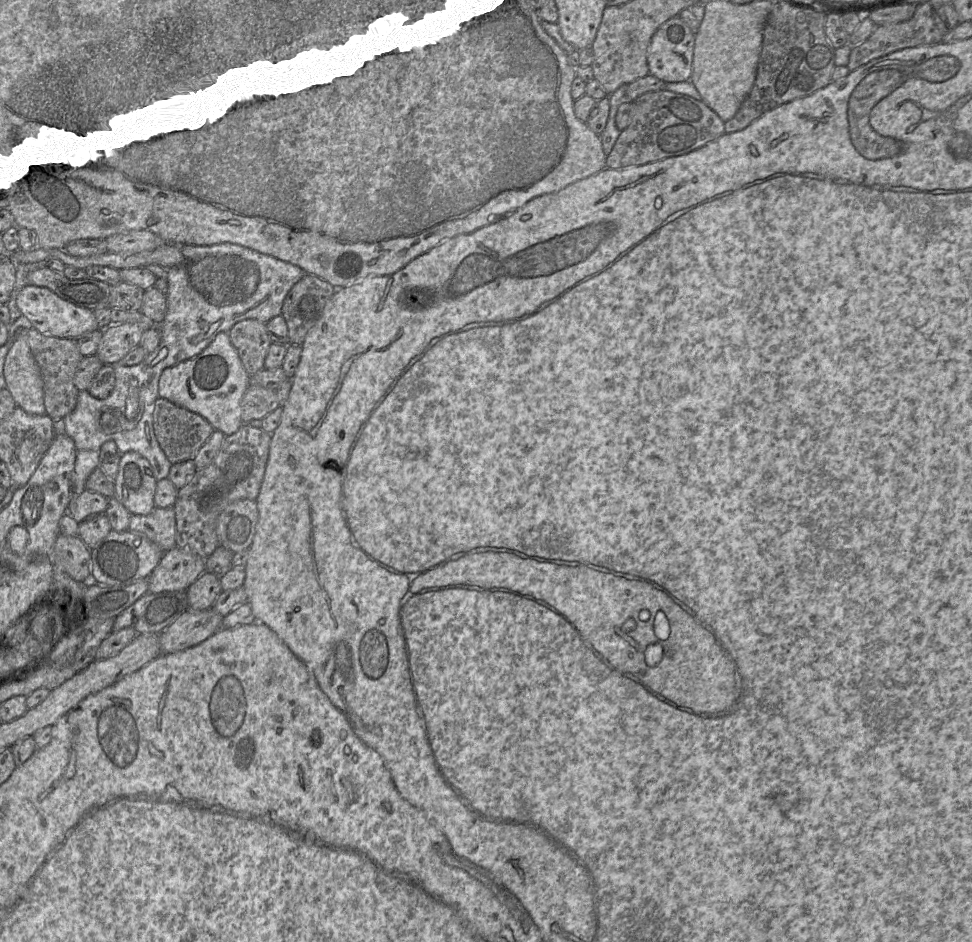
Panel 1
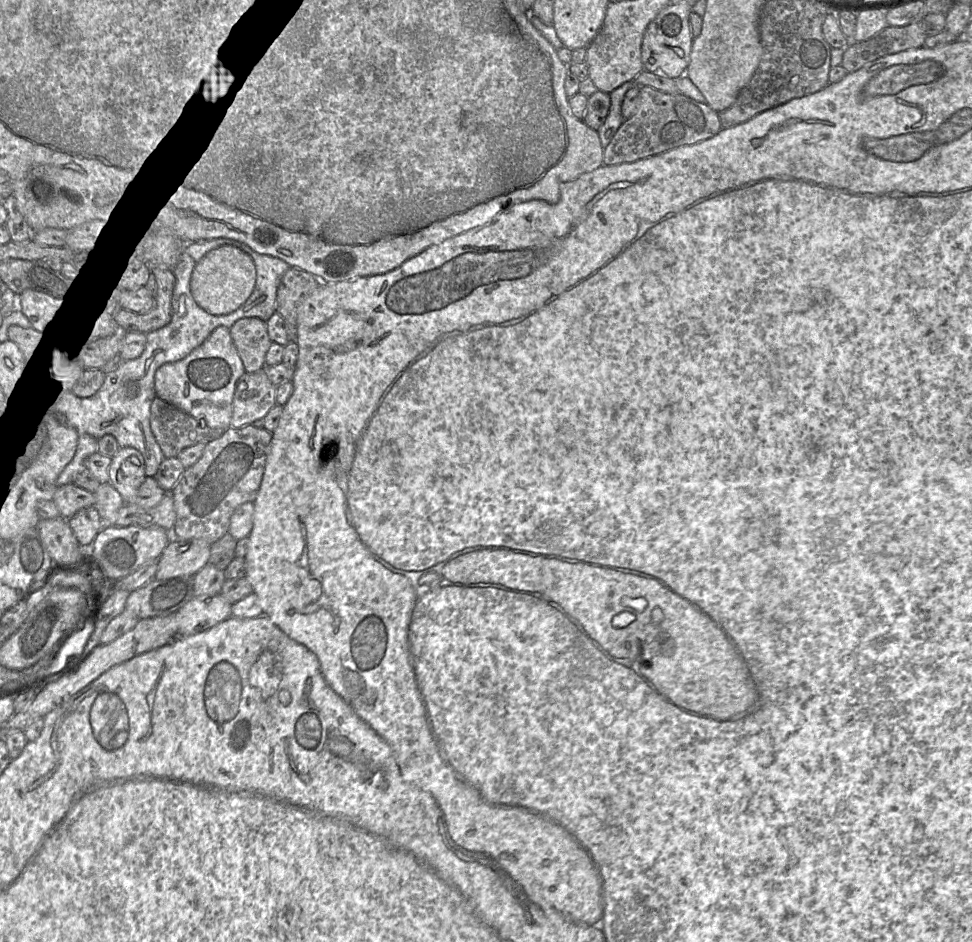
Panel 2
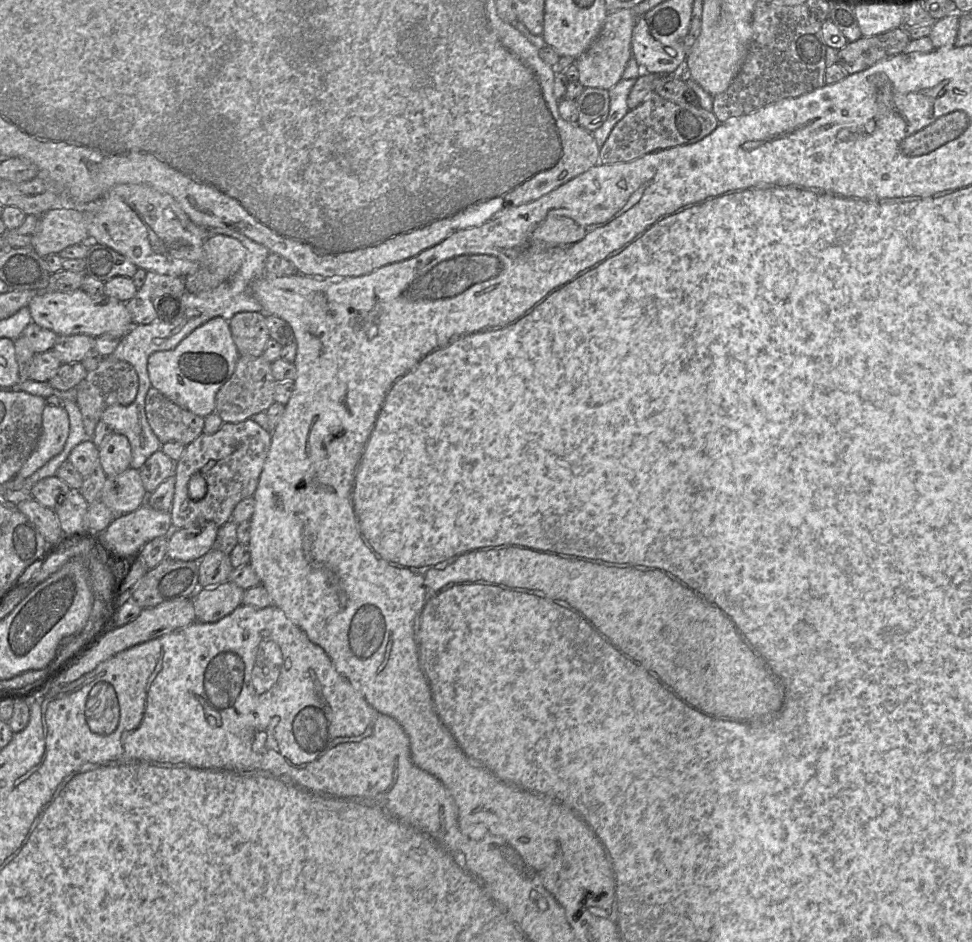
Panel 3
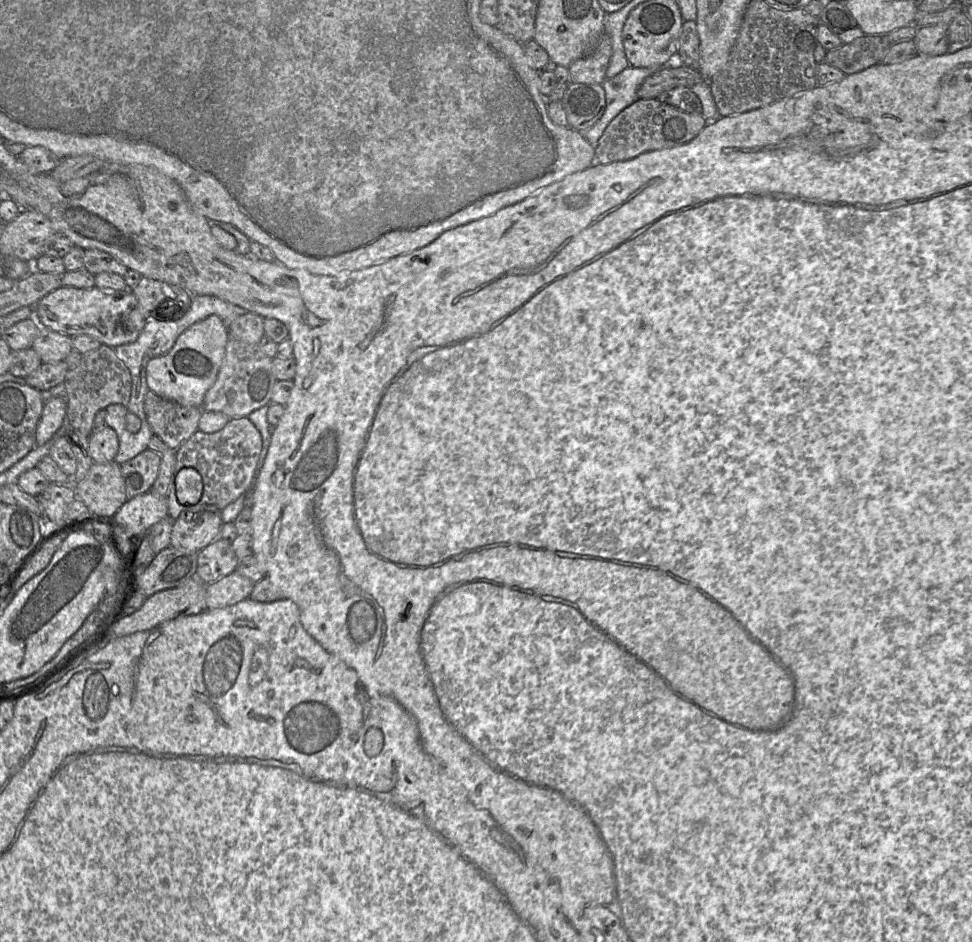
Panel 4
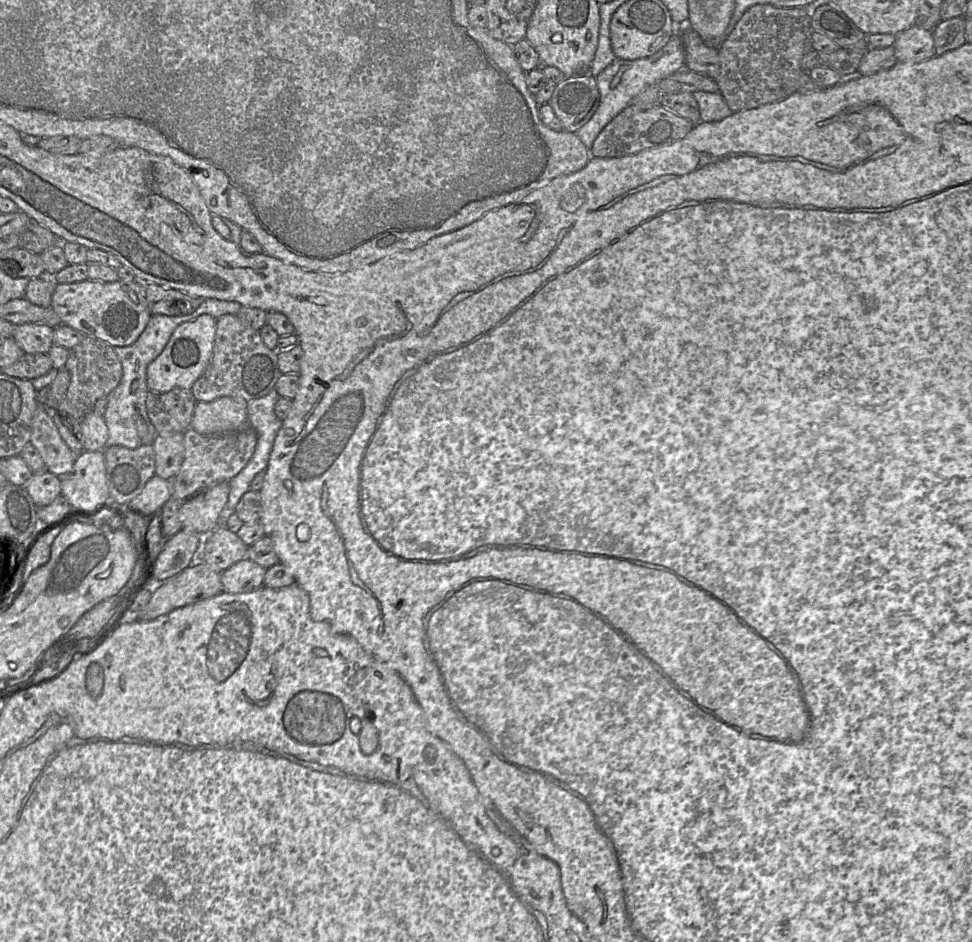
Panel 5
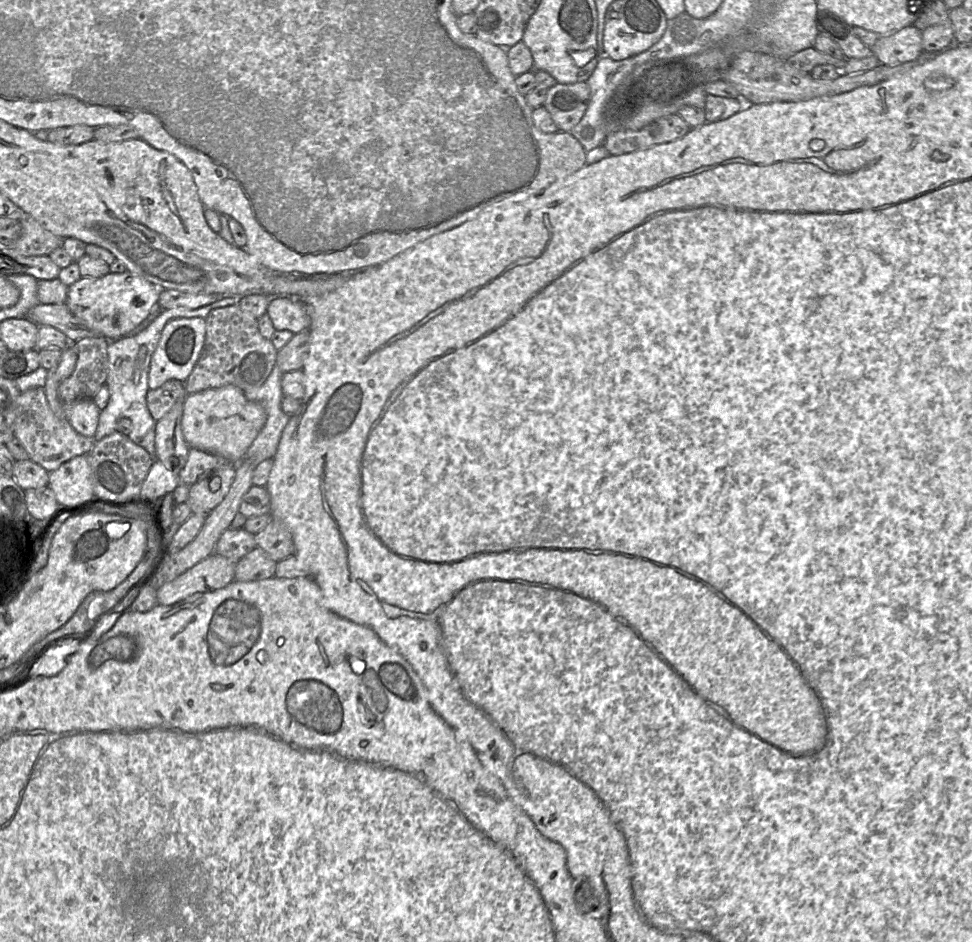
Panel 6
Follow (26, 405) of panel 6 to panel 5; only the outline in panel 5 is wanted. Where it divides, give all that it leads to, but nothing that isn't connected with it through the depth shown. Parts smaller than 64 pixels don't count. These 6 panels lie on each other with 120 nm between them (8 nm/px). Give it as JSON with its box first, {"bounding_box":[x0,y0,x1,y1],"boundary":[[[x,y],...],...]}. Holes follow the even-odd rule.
{"bounding_box":[30,403,76,476],"boundary":[[[41,403],[33,417],[30,443],[41,455],[47,471],[60,476],[72,470],[76,455],[60,436],[48,408]]]}

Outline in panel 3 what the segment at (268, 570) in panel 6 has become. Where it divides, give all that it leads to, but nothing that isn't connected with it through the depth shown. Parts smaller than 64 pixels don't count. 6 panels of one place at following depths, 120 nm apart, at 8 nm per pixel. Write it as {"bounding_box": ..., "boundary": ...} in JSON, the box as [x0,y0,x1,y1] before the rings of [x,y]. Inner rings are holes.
{"bounding_box":[191,580,245,623],"boundary":[[[227,580],[213,587],[198,588],[191,599],[195,621],[214,623],[232,613],[242,604],[245,590]]]}

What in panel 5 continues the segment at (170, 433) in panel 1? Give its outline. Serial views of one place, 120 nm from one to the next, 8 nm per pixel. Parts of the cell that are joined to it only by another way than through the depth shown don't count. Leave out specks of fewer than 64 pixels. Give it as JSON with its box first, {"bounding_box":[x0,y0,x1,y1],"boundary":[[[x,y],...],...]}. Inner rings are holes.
{"bounding_box":[146,388,197,433],"boundary":[[[173,388],[159,393],[148,389],[146,409],[156,432],[184,433],[191,427],[197,401],[191,389]]]}

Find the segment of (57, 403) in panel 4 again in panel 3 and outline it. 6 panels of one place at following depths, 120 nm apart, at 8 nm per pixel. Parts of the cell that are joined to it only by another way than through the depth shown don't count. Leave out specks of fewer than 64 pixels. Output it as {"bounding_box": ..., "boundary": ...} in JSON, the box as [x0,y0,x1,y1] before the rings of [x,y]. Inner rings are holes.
{"bounding_box":[6,403,69,489],"boundary":[[[46,403],[42,412],[42,426],[38,442],[22,468],[6,482],[6,488],[22,489],[25,479],[62,451],[69,429],[69,417],[65,408]]]}

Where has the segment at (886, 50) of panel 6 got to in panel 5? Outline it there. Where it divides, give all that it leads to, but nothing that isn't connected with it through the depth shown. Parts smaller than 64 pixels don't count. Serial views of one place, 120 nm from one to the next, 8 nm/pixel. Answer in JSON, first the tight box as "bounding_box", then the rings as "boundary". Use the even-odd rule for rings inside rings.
{"bounding_box":[893,25,936,63],"boundary":[[[915,25],[896,34],[893,47],[898,62],[903,63],[920,63],[936,55],[932,30]]]}

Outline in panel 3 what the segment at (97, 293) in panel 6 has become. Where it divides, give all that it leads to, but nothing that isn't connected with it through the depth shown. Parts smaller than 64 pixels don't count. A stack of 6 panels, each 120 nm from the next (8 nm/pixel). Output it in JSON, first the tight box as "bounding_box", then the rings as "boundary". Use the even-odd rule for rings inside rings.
{"bounding_box":[28,289,134,337],"boundary":[[[82,289],[69,292],[47,292],[31,299],[28,304],[31,318],[40,327],[59,335],[86,335],[91,337],[124,337],[134,328],[126,303],[115,298],[93,297]]]}

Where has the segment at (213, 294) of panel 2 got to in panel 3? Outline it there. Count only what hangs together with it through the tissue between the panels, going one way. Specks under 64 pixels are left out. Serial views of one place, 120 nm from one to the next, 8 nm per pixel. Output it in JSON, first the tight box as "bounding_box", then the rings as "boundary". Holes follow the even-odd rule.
{"bounding_box":[184,235,246,293],"boundary":[[[215,235],[204,243],[200,267],[184,278],[191,293],[213,289],[231,279],[242,266],[246,248],[240,241],[225,235]]]}

